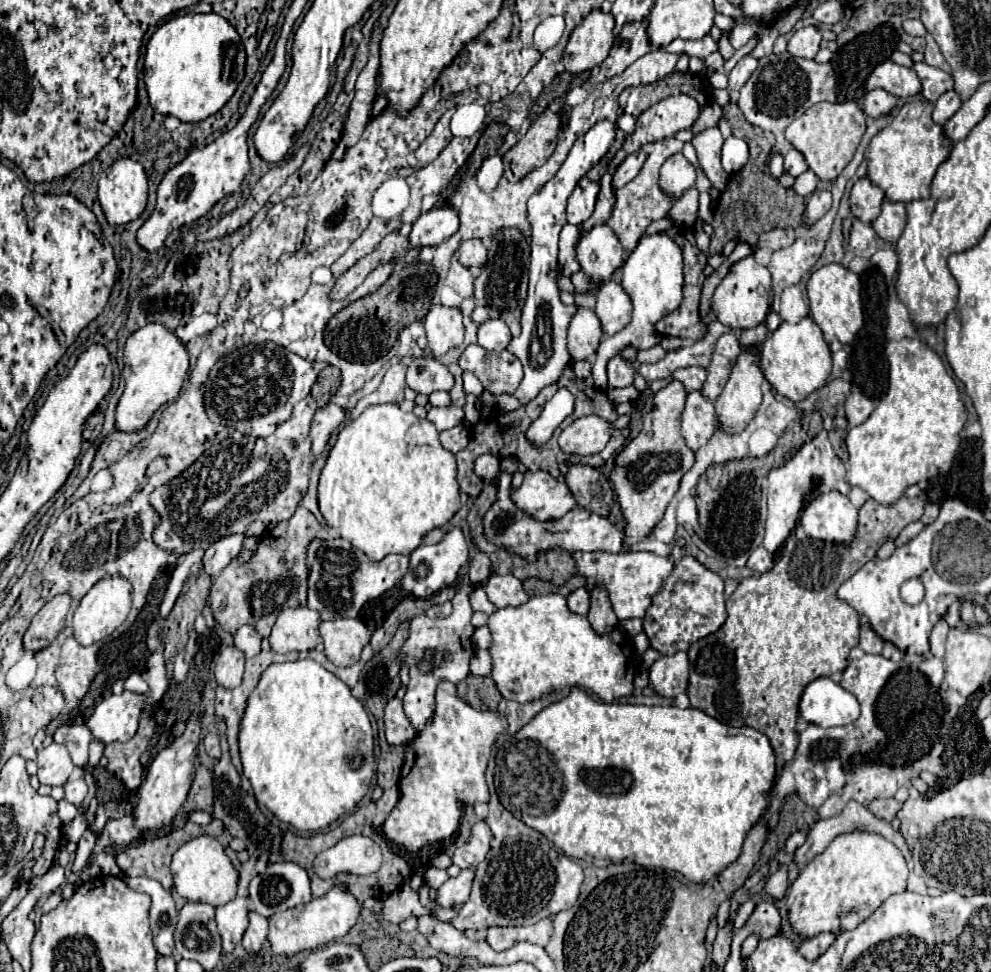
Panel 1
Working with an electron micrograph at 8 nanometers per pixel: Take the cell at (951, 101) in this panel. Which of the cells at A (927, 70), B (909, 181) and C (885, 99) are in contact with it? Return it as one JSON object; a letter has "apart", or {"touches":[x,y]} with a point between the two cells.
{"A":{"touches":[942,94]},"B":{"touches":[933,119]},"C":"apart"}

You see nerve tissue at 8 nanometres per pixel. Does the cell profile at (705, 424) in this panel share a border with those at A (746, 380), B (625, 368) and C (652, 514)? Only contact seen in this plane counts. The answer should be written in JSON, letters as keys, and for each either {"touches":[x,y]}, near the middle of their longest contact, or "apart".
{"A":{"touches":[715,413]},"B":"apart","C":{"touches":[680,426]}}

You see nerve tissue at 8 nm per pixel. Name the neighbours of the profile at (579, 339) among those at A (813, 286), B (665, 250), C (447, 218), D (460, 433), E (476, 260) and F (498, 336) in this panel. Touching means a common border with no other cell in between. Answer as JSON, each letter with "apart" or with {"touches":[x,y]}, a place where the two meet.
{"A":"apart","B":{"touches":[597,347]},"C":"apart","D":"apart","E":"apart","F":"apart"}

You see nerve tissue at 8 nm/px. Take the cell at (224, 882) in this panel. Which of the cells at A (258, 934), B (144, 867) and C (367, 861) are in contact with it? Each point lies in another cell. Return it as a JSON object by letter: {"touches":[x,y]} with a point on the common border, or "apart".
{"A":"apart","B":{"touches":[171,873]},"C":"apart"}

